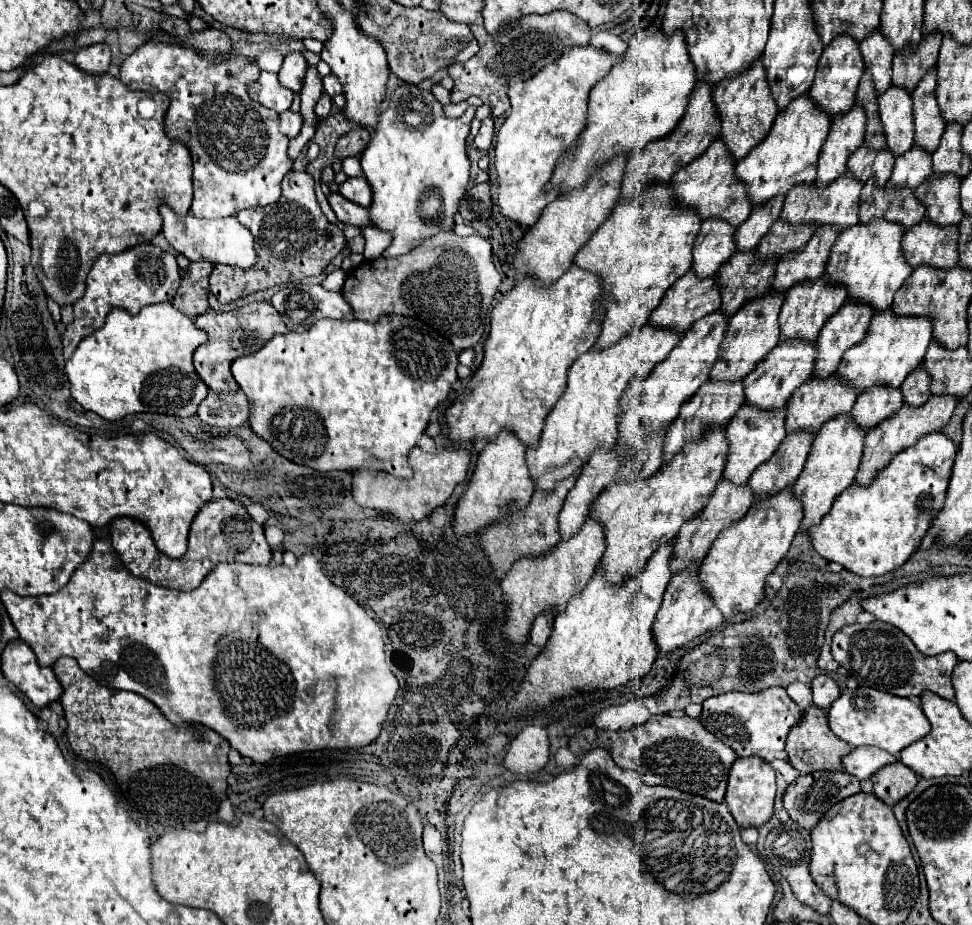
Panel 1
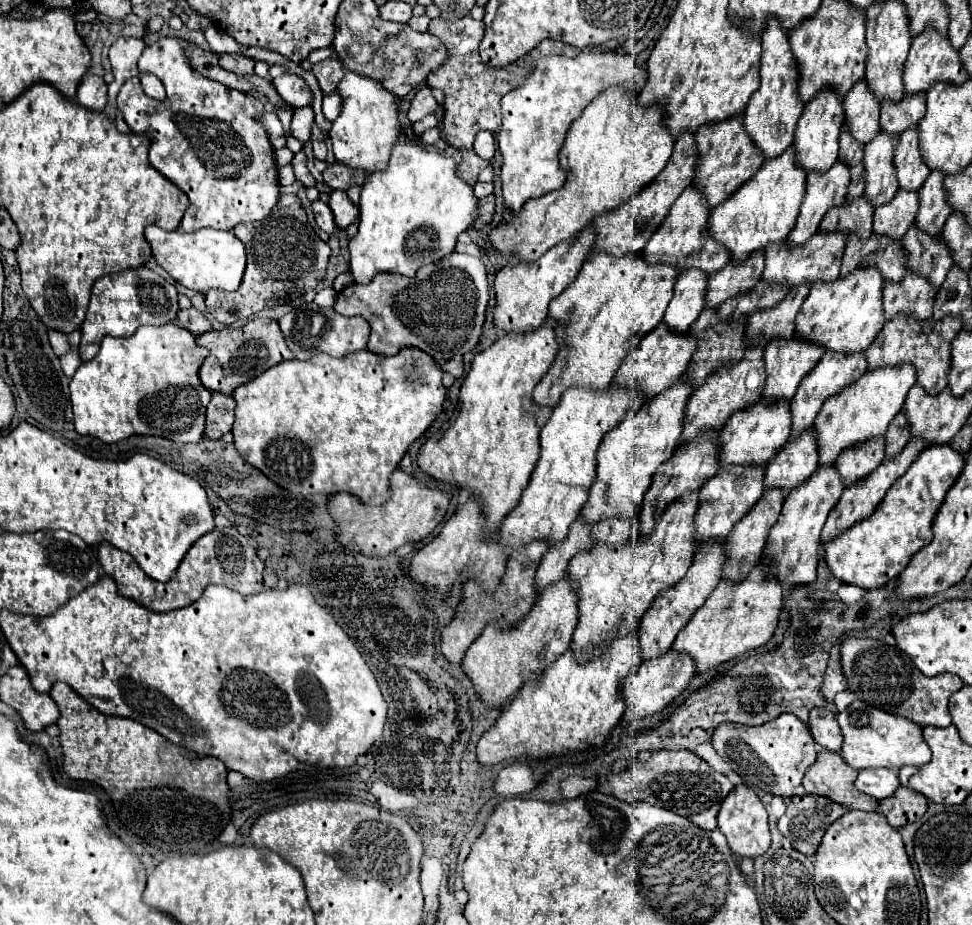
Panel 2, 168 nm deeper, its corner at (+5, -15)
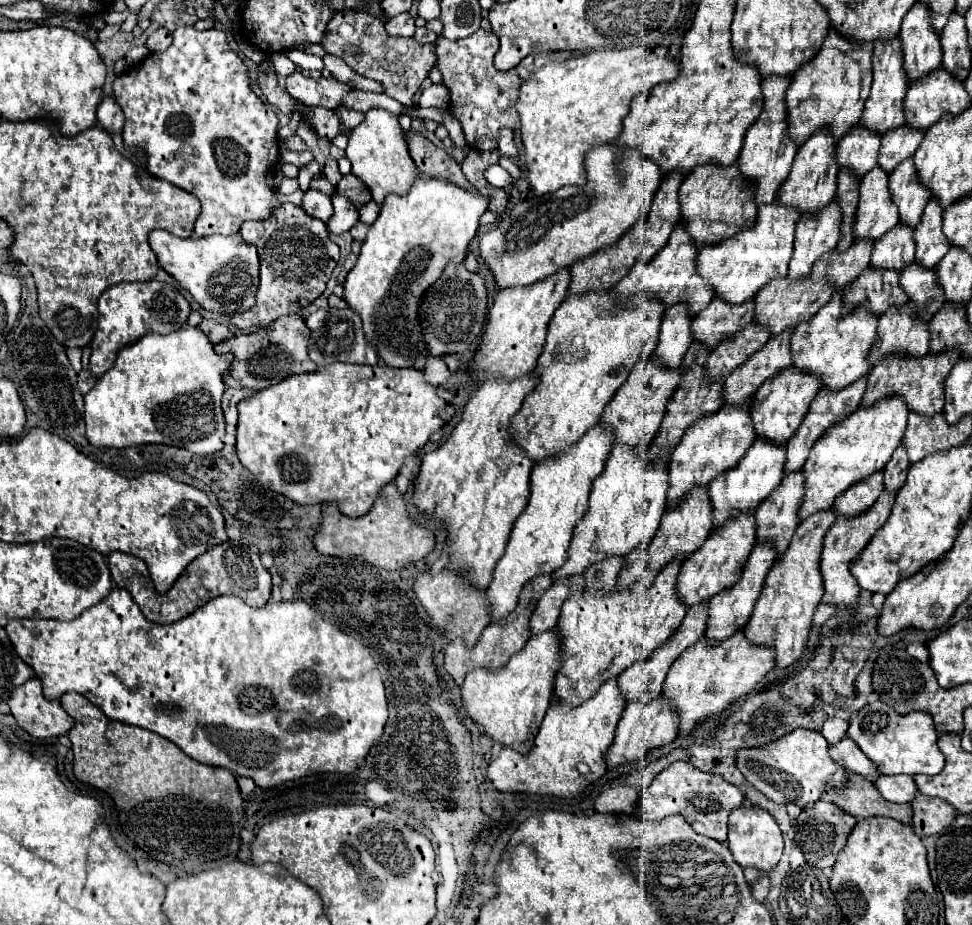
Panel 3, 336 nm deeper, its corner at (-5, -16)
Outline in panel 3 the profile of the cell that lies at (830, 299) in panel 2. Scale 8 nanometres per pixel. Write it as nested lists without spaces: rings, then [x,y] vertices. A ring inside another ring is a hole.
[[[832,296],[832,300],[820,308],[820,312],[808,320],[808,324],[800,324],[790,338],[792,350],[792,366],[802,374],[812,374],[820,380],[820,388],[828,388],[838,392],[858,378],[866,376],[868,364],[868,348],[872,348],[872,340],[876,338],[876,316],[868,316],[864,308],[856,312],[846,312],[842,308],[842,296]]]

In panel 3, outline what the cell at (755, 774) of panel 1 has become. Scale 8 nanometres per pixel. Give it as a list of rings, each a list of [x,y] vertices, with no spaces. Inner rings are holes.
[[[742,806],[740,810],[732,812],[730,824],[728,824],[728,848],[732,858],[742,866],[742,868],[756,868],[762,872],[770,872],[784,850],[784,840],[782,832],[776,824],[776,820],[762,808],[756,806]]]

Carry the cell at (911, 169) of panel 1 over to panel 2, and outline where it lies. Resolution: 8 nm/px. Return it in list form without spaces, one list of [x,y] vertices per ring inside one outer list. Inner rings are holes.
[[[898,189],[892,201],[876,207],[874,211],[874,233],[884,233],[890,237],[902,237],[906,229],[914,223],[918,213],[918,193],[910,189]]]

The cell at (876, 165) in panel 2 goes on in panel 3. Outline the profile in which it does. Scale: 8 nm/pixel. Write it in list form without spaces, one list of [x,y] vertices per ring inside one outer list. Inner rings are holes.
[[[874,168],[860,180],[860,200],[854,214],[852,236],[856,240],[880,240],[898,224],[896,208],[888,200],[888,176]]]

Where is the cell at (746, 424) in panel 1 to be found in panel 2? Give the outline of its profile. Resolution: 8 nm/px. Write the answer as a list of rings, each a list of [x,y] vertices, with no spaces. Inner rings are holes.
[[[720,467],[700,489],[700,507],[696,515],[698,545],[708,539],[726,539],[734,523],[762,497],[764,493],[764,467]]]

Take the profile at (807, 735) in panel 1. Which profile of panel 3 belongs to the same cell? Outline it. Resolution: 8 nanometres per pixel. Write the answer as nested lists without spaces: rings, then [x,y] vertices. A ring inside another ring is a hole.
[[[848,774],[848,788],[842,788],[840,792],[828,792],[824,800],[836,802],[838,808],[842,808],[844,812],[852,814],[858,820],[870,816],[886,816],[902,824],[912,824],[910,804],[892,804],[884,800],[876,786],[870,780],[864,780],[862,776]]]

